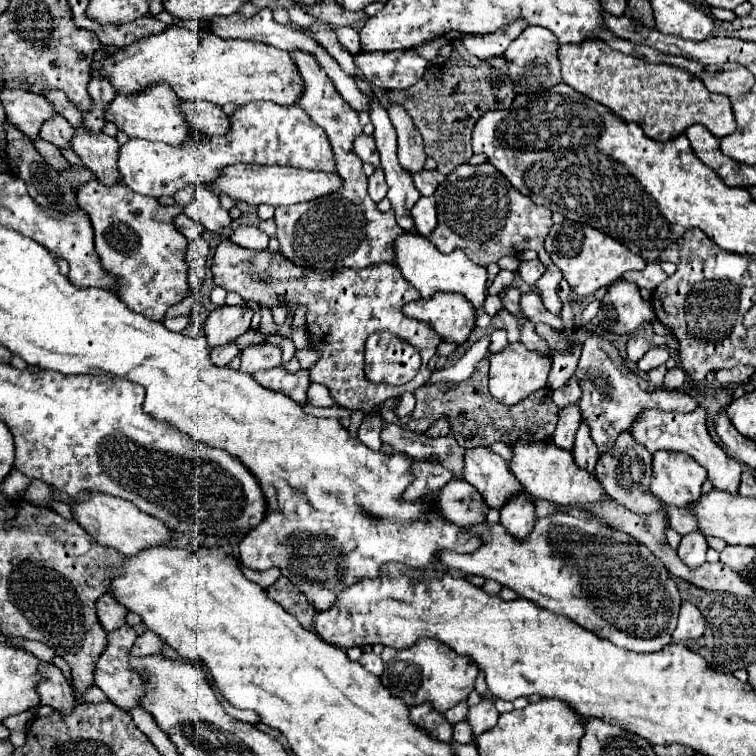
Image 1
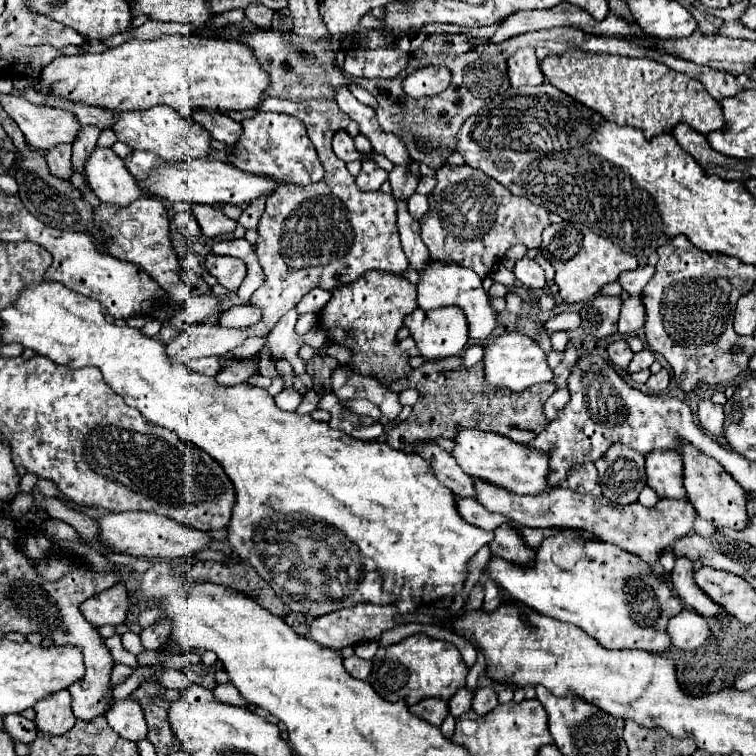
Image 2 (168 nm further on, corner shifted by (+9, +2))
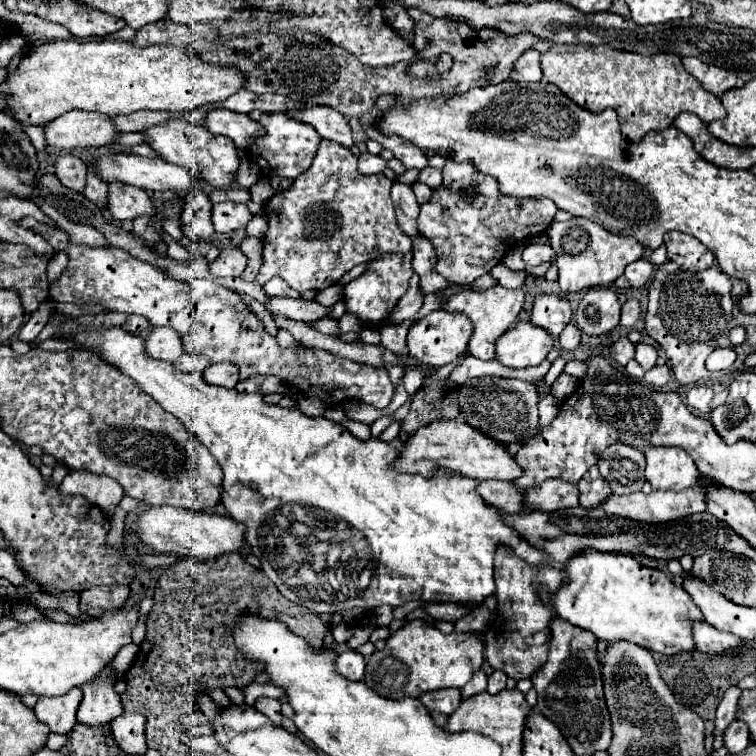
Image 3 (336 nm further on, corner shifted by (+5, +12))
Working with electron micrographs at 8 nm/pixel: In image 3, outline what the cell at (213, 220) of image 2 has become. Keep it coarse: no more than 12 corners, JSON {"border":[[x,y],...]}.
{"border":[[213,204],[215,232],[245,226],[253,214],[245,204]]}

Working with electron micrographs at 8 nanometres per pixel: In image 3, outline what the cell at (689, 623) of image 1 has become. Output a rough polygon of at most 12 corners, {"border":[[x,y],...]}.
{"border":[[705,620],[693,622],[695,648],[731,652],[743,646],[731,632]]}

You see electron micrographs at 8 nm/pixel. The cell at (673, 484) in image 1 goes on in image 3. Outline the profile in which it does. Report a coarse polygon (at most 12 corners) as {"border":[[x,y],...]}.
{"border":[[645,448],[655,490],[685,490],[699,472],[681,448]]}

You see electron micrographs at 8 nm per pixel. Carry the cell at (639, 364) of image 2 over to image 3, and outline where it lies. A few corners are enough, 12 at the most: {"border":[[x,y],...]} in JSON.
{"border":[[637,344],[635,360],[651,370],[657,350],[651,344]]}

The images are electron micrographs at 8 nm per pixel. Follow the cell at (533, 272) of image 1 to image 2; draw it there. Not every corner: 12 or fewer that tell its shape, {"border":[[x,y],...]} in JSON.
{"border":[[531,260],[515,262],[513,274],[525,288],[543,288],[545,272]]}

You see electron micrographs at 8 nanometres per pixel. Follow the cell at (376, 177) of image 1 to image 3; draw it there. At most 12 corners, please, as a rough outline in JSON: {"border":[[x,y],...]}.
{"border":[[369,152],[359,156],[359,172],[379,174],[387,168],[381,156]]}

